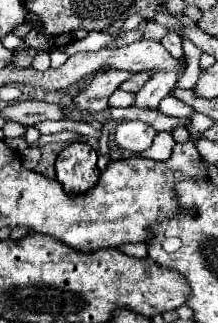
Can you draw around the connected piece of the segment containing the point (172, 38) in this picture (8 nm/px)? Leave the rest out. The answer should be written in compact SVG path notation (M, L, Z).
M168 32L162 39L161 44L174 58L183 57L182 39L176 32Z

